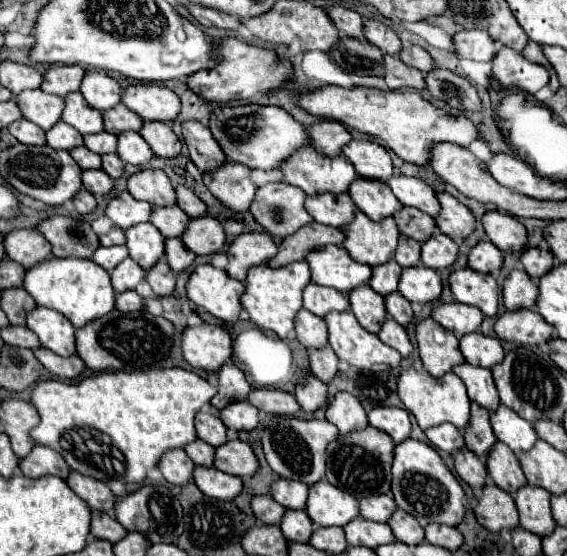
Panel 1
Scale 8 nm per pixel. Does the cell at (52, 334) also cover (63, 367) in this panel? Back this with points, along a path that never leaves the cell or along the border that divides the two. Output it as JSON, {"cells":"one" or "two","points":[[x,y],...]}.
{"cells":"two","points":[[41,347],[48,348],[50,351],[55,352],[55,354],[58,354],[59,356],[67,357],[76,355]]}

